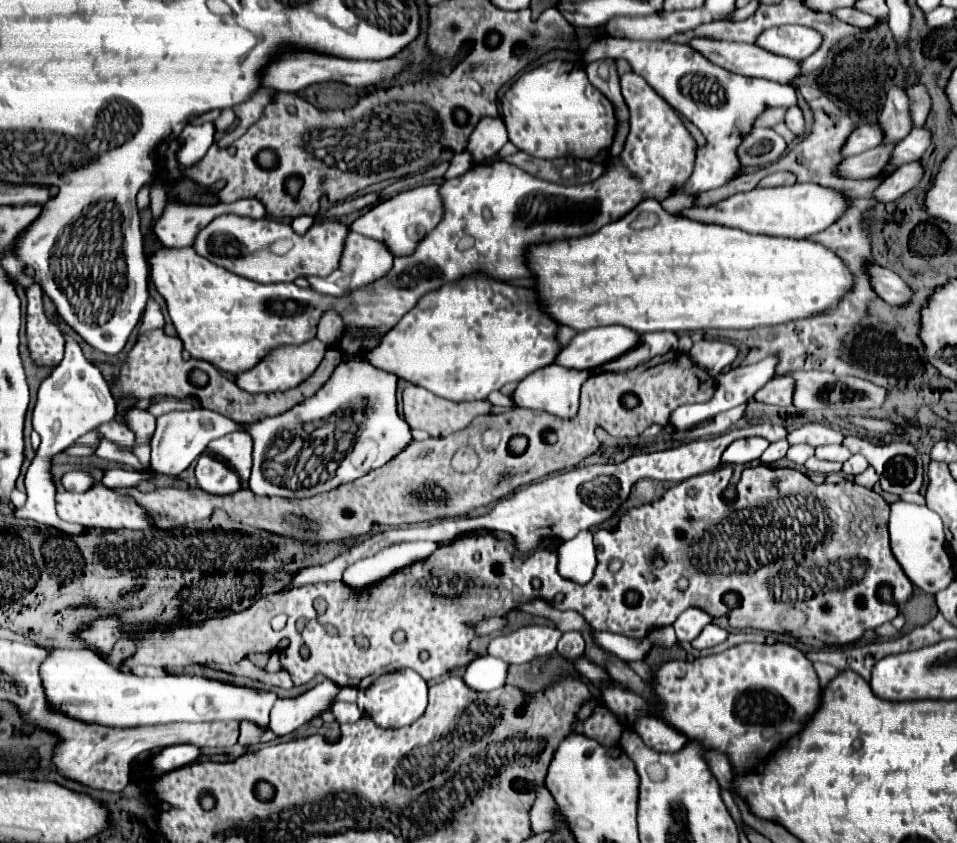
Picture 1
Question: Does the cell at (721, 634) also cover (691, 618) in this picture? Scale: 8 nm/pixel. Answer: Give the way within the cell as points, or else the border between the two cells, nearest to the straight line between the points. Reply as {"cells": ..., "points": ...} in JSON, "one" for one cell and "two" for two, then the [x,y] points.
{"cells":"two","points":[[691,642],[694,641],[696,637],[700,636],[700,633],[702,633],[706,625],[712,623]]}

